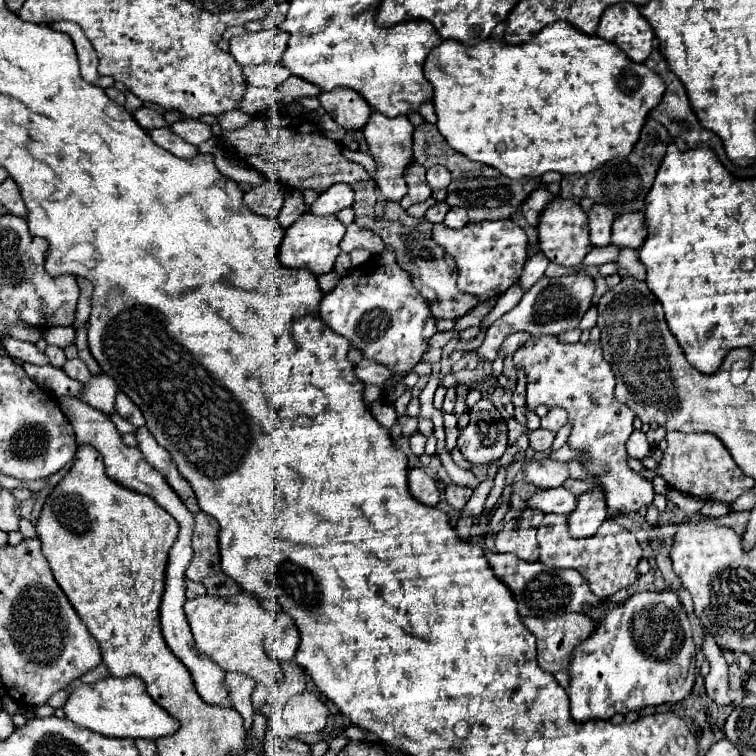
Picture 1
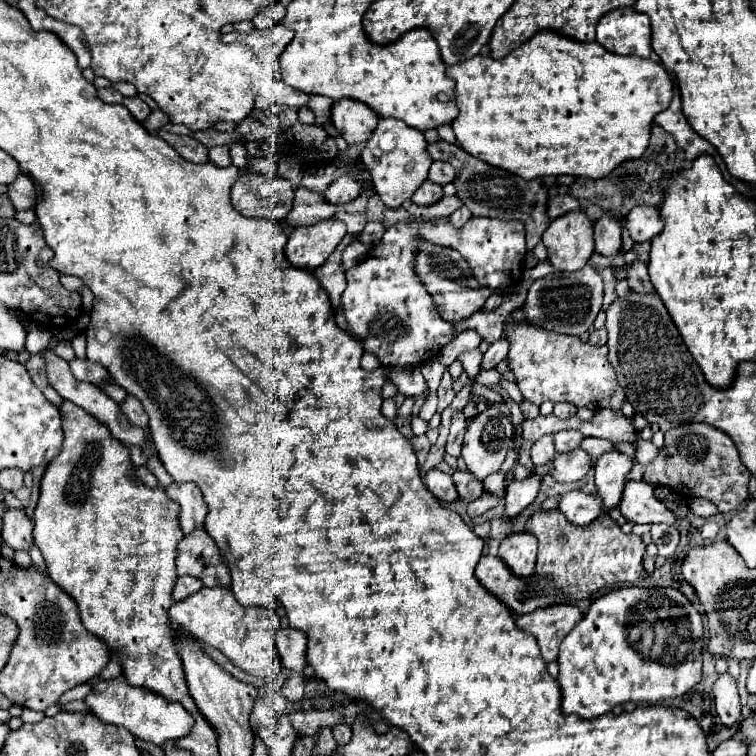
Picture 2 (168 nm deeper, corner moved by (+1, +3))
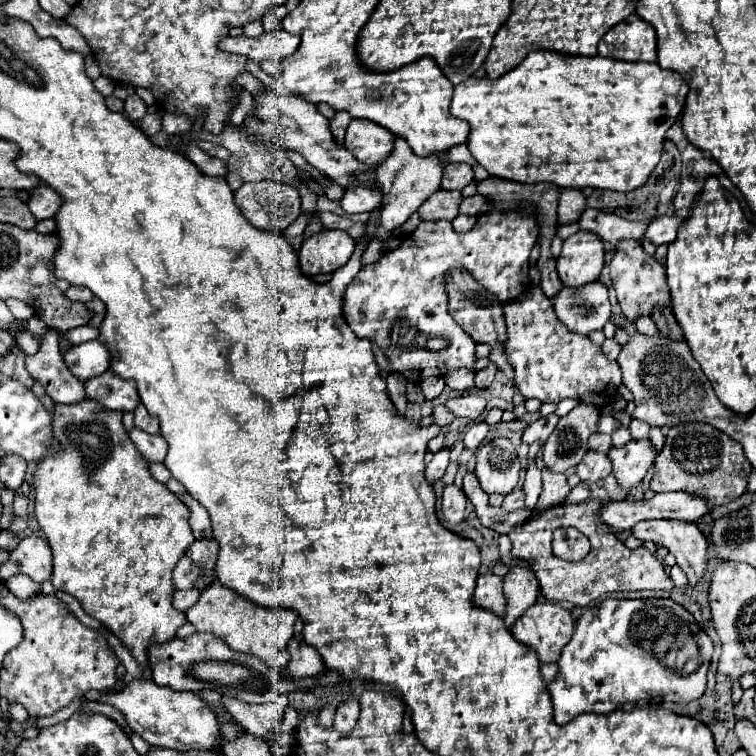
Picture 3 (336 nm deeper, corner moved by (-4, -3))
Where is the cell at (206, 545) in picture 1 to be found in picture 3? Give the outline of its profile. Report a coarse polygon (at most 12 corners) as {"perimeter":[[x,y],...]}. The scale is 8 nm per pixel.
{"perimeter":[[182,557],[172,575],[174,589],[190,589],[200,571]]}

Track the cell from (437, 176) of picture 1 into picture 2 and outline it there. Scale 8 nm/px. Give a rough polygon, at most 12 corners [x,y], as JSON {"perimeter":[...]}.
{"perimeter":[[433,161],[429,181],[451,183],[455,171],[445,161]]}

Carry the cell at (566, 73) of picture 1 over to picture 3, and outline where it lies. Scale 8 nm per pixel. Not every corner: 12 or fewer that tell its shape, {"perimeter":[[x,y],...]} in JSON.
{"perimeter":[[530,51],[454,87],[494,177],[634,191],[688,85]]}

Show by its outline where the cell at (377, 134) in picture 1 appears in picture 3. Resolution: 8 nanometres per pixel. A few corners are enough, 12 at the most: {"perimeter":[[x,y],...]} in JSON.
{"perimeter":[[396,139],[376,167],[380,225],[400,229],[440,187],[442,163]]}

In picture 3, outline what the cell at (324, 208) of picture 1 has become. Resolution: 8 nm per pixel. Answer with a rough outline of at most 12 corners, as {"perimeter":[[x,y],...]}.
{"perimeter":[[346,189],[344,213],[370,213],[382,203],[380,189]]}

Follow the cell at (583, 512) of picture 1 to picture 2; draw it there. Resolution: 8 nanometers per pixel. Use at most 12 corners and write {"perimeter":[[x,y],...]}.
{"perimeter":[[619,451],[599,457],[595,495],[605,511],[619,505],[633,459]]}

